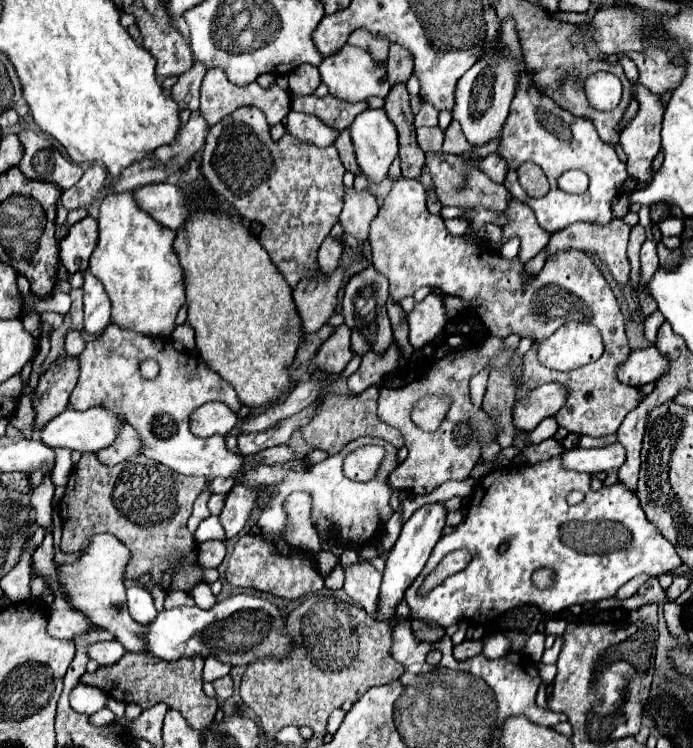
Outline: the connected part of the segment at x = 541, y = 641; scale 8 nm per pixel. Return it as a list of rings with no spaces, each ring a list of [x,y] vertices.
[[[535,632],[530,635],[527,639],[525,645],[525,653],[534,662],[539,662],[542,654],[545,650],[545,634],[540,632]]]

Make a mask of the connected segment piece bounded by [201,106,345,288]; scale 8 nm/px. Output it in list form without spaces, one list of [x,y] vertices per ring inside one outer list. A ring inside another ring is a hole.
[[[245,106],[225,116],[209,130],[201,156],[201,170],[205,174],[207,184],[215,190],[219,198],[223,198],[229,206],[233,206],[245,220],[263,224],[259,242],[265,246],[273,264],[277,266],[277,270],[283,272],[291,288],[297,288],[297,284],[305,276],[317,270],[317,252],[323,240],[329,236],[333,224],[339,220],[343,208],[345,168],[333,146],[319,148],[315,144],[297,140],[289,132],[281,136],[279,142],[273,142],[269,134],[269,124],[261,114],[261,110]]]

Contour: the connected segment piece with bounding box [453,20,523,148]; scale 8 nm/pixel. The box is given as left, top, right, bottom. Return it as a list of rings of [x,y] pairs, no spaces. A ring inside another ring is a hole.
[[[503,20],[501,22],[501,48],[505,50],[491,50],[487,52],[465,76],[457,82],[457,104],[453,108],[453,120],[457,120],[463,128],[465,138],[469,140],[471,146],[479,148],[495,140],[509,116],[509,104],[515,96],[515,86],[517,86],[517,68],[523,62],[521,56],[521,46],[517,44],[517,32],[513,32],[513,20]],[[489,90],[489,108],[481,116],[473,116],[471,106],[473,106],[473,94],[487,94]]]

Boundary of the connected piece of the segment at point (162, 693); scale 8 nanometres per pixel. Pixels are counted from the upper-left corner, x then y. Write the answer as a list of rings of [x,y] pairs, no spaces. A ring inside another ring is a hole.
[[[127,652],[121,660],[111,666],[99,666],[95,672],[85,672],[81,676],[83,684],[101,688],[109,698],[119,702],[135,702],[141,708],[151,708],[159,702],[165,702],[169,708],[175,708],[183,714],[191,728],[199,732],[207,730],[217,712],[217,700],[205,696],[203,692],[203,658],[179,658],[179,660],[157,660],[153,654],[147,652]]]

